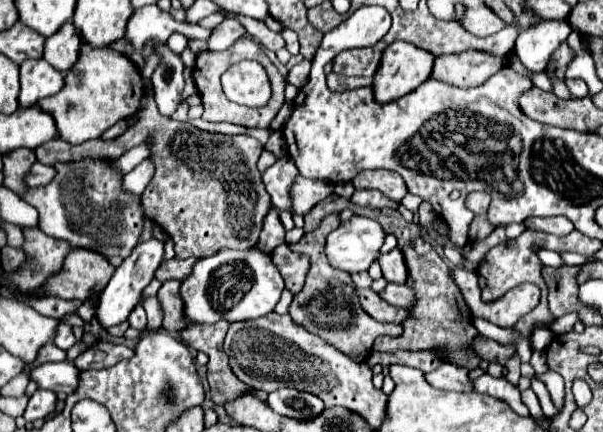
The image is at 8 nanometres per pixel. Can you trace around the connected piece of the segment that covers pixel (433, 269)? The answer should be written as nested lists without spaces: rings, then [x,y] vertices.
[[[398,241],[400,249],[408,257],[408,283],[416,291],[416,305],[410,309],[410,317],[406,319],[404,333],[400,337],[380,337],[374,341],[376,351],[422,351],[422,349],[442,349],[448,363],[462,365],[468,369],[478,367],[482,361],[476,357],[470,349],[472,339],[478,335],[476,327],[472,325],[472,313],[468,311],[468,305],[462,299],[460,289],[456,287],[452,279],[452,267],[438,255],[430,253],[430,247],[424,249],[422,245],[414,245]]]

